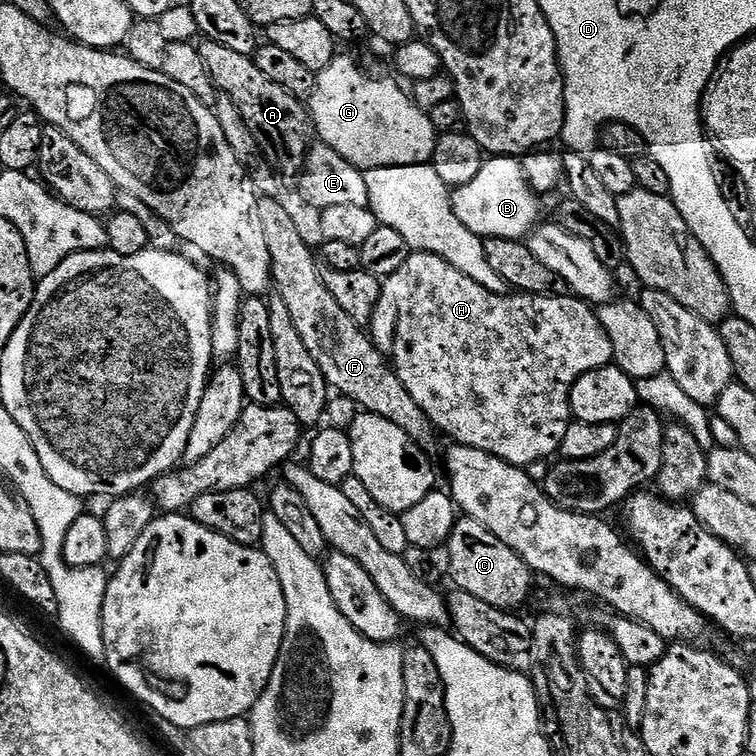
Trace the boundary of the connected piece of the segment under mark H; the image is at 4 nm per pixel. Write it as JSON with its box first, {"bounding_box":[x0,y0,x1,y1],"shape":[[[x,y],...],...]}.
{"bounding_box":[370,251,613,466],"shape":[[[413,251],[406,258],[406,262],[402,262],[400,269],[398,269],[394,274],[387,276],[382,285],[383,289],[380,300],[376,304],[371,320],[370,335],[376,347],[381,350],[388,350],[388,347],[390,347],[392,344],[392,356],[390,352],[390,360],[394,365],[394,371],[397,378],[399,378],[399,380],[402,382],[402,386],[406,386],[406,390],[414,398],[414,402],[418,402],[420,409],[426,413],[429,420],[432,421],[433,425],[435,425],[435,427],[439,429],[441,433],[449,432],[450,435],[454,436],[452,438],[455,441],[458,441],[462,444],[468,444],[472,448],[484,448],[488,452],[495,452],[498,458],[502,458],[503,460],[508,461],[508,463],[517,466],[529,466],[528,464],[534,463],[535,460],[544,460],[547,458],[547,456],[552,455],[555,457],[557,453],[559,453],[562,438],[566,438],[566,430],[568,429],[570,421],[573,419],[572,387],[574,386],[574,382],[579,376],[586,374],[590,370],[594,370],[595,368],[606,368],[613,363],[612,343],[606,334],[606,330],[602,326],[597,309],[593,307],[593,305],[589,304],[587,300],[581,300],[580,297],[575,294],[567,294],[568,296],[554,296],[555,294],[533,294],[525,291],[517,291],[515,294],[503,296],[502,294],[491,293],[490,290],[486,290],[486,286],[482,286],[478,282],[474,282],[472,278],[467,277],[462,271],[455,269],[450,262],[444,261],[442,257],[438,257],[432,252]]]}

